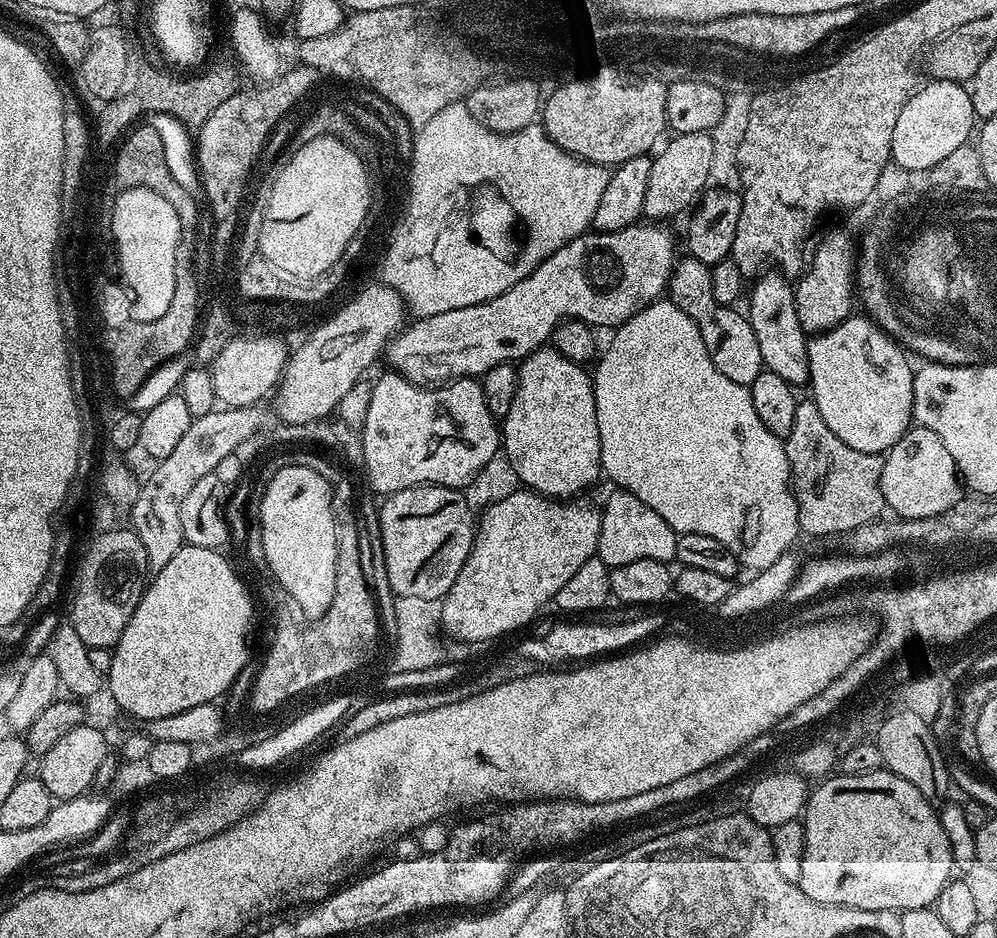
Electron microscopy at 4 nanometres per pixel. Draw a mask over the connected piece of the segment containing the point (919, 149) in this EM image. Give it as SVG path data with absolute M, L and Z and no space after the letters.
M952 78L932 80L929 84L928 81L921 83L906 106L902 106L902 114L898 114L898 122L894 126L891 163L914 171L938 166L938 162L958 150L958 146L969 143L968 135L971 132L973 135L977 120L968 88L963 83Z

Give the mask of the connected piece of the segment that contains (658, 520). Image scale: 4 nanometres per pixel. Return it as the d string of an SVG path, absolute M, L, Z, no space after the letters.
M612 490L600 512L596 555L610 570L626 566L626 562L638 562L638 558L672 562L676 560L677 537L678 533L668 525L666 518L662 518L658 510L650 510L642 498L634 498L634 494L623 490Z

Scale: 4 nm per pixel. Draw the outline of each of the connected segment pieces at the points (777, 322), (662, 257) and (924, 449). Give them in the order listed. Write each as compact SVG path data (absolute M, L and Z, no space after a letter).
M765 271L755 277L756 285L748 300L748 324L752 327L750 335L758 338L758 350L762 350L762 362L767 371L778 374L778 378L787 384L807 385L812 374L808 361L809 337L798 322L796 293L789 277L783 271L775 271Z
M637 222L617 232L585 232L550 254L550 258L543 260L531 274L522 278L522 282L498 294L498 298L413 319L389 340L386 349L387 367L405 376L412 384L422 388L438 388L454 380L483 377L485 372L499 364L523 360L530 353L545 347L551 341L556 327L565 320L581 320L597 329L619 328L634 314L668 292L668 282L678 263L678 255L676 240L671 230L664 227L668 226L660 222Z
M919 426L909 427L904 437L884 456L880 489L885 505L893 508L901 520L922 520L938 516L962 500L962 481L956 470L956 460L950 458L942 438L934 430Z

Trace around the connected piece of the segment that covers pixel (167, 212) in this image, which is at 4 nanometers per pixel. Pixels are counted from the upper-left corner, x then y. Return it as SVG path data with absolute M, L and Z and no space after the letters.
M149 188L123 189L113 207L111 235L119 238L120 252L124 252L120 273L132 280L132 288L141 295L141 300L137 300L137 320L148 322L162 318L162 314L170 310L174 298L178 271L176 251L182 248L180 223L178 214L174 214L174 206L170 206L162 194L154 194Z

